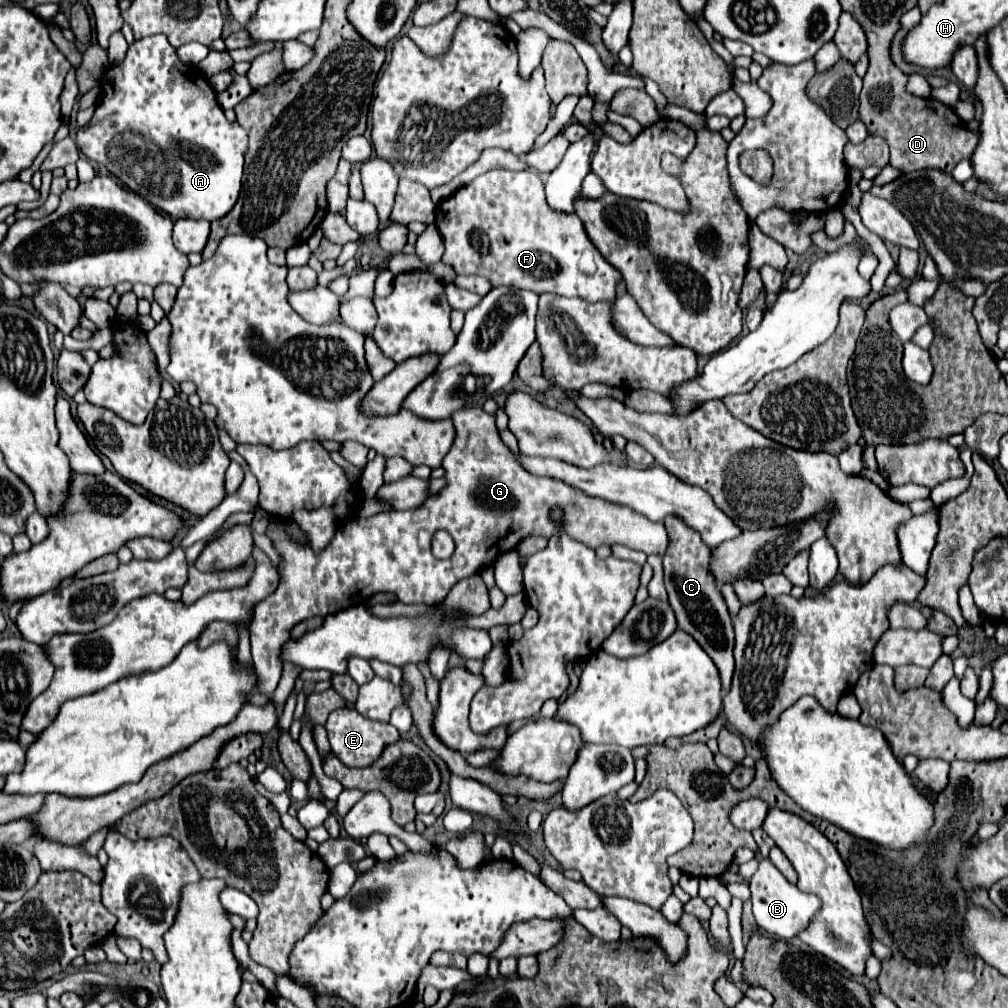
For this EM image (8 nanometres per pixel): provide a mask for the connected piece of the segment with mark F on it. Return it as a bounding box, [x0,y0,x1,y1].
[435,170,621,302]

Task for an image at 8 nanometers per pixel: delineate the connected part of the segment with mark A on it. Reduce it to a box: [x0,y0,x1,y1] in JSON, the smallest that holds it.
[77,34,247,222]

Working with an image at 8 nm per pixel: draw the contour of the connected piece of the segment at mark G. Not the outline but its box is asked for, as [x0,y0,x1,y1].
[251,406,667,694]

